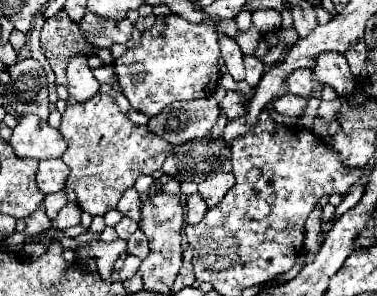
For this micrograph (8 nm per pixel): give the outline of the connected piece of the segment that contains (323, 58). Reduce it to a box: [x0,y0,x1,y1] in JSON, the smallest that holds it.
[313,53,355,95]

